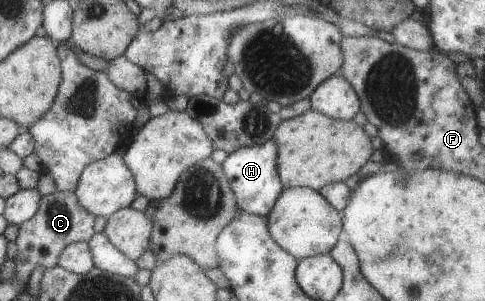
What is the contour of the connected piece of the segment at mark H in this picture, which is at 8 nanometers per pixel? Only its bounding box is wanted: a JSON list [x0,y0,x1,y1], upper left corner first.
[223,139,285,216]

